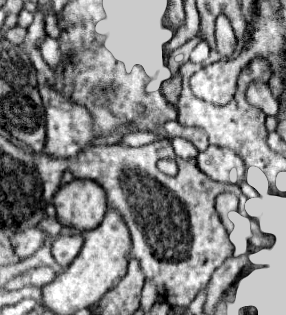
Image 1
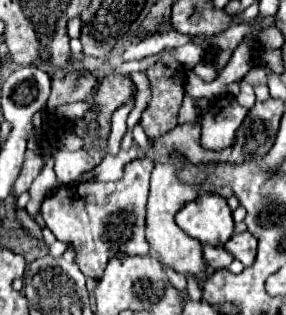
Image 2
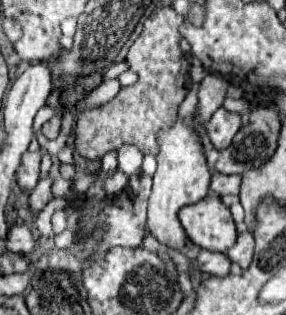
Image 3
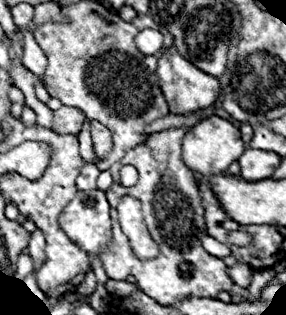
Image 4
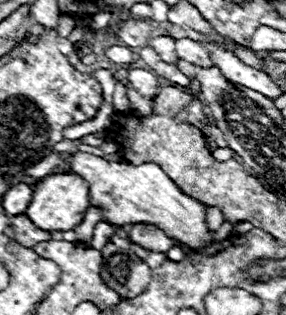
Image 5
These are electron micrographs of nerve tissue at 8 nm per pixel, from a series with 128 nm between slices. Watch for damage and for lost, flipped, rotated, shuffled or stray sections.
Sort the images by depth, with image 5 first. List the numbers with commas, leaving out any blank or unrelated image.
5, 3, 2, 1, 4

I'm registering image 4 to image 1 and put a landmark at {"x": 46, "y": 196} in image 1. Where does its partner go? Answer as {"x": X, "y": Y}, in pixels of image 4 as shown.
{"x": 238, "y": 116}

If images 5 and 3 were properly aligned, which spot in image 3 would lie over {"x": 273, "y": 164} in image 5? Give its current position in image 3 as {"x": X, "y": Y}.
{"x": 119, "y": 30}

